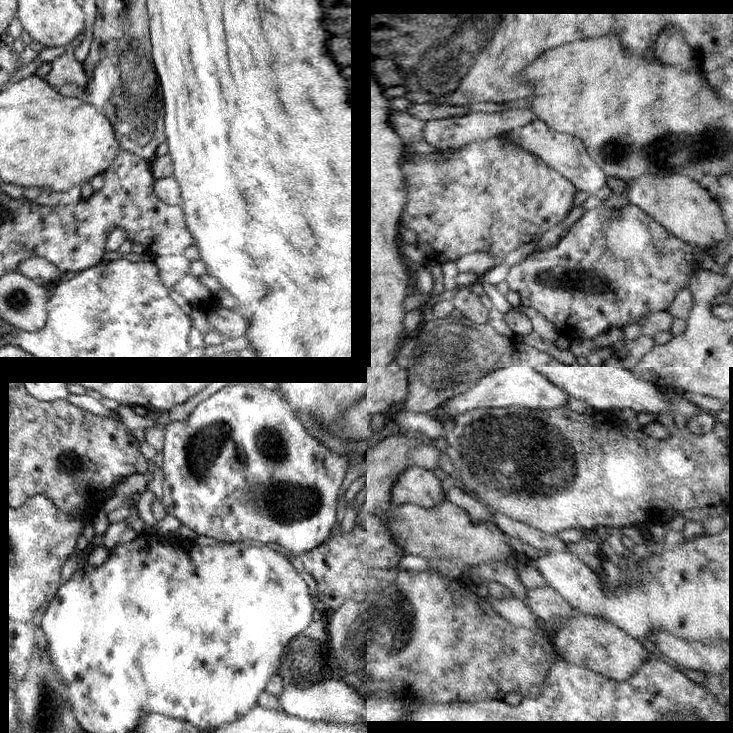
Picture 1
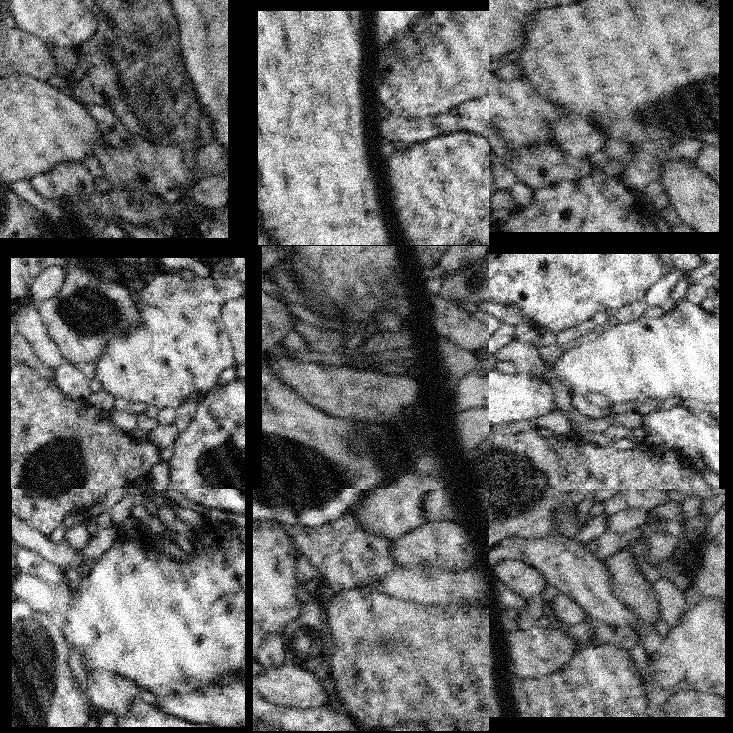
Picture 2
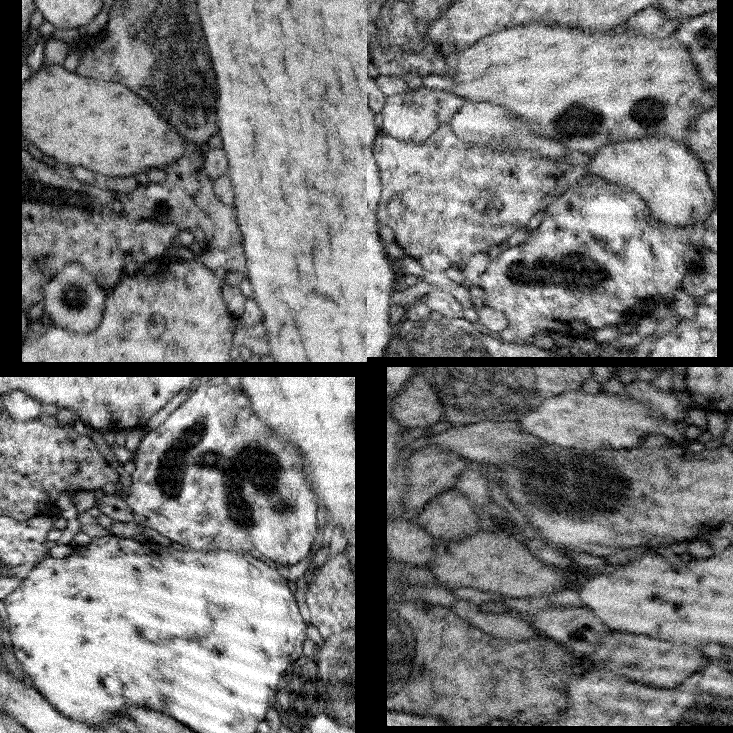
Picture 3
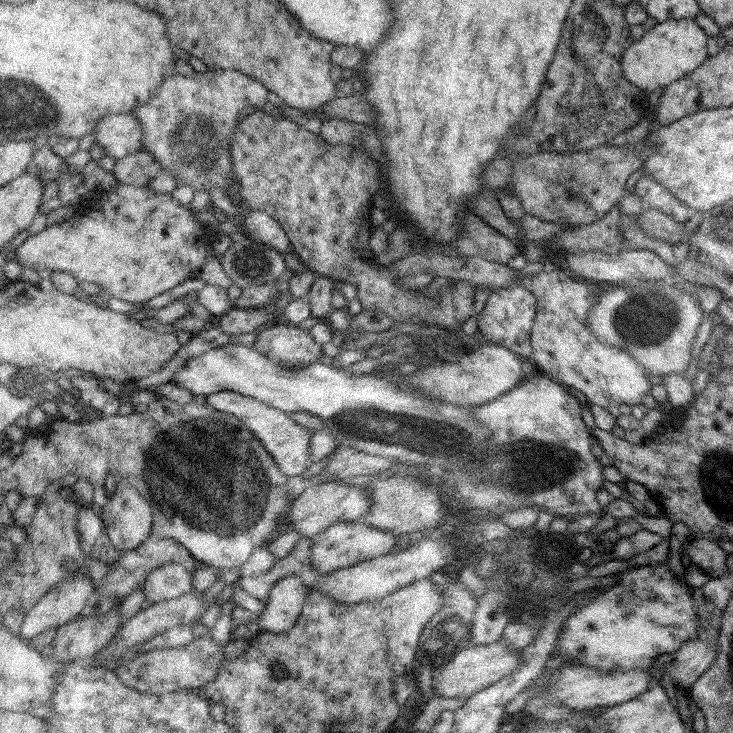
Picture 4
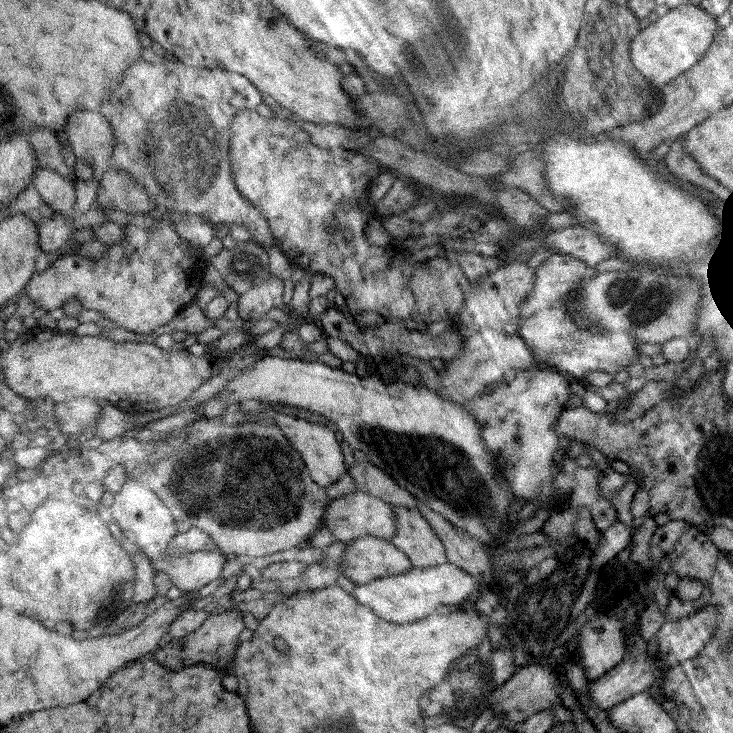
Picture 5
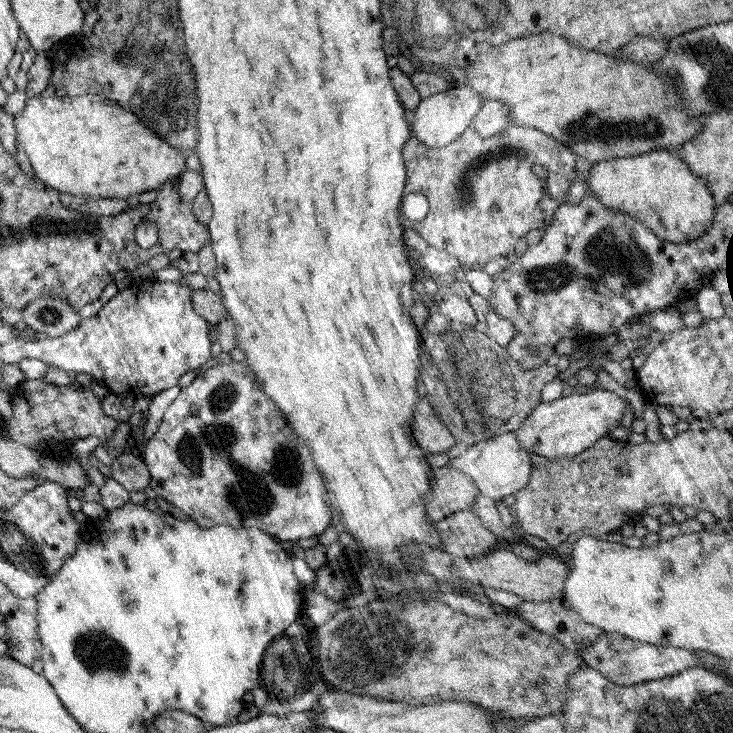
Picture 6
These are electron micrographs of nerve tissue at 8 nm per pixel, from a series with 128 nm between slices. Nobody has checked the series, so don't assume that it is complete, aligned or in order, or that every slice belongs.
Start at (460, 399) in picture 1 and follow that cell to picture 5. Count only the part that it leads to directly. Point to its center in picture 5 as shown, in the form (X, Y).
(323, 458)

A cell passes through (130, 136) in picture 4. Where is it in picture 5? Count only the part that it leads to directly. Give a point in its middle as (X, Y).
(90, 138)

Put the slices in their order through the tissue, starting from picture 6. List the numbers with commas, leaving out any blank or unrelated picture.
6, 3, 1, 2, 4, 5

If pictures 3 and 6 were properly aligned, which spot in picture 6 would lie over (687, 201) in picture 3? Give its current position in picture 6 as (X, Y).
(693, 215)

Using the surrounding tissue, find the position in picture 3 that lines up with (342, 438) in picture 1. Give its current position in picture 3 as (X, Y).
(321, 440)

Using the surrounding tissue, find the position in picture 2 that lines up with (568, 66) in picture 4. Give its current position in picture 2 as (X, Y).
(161, 41)

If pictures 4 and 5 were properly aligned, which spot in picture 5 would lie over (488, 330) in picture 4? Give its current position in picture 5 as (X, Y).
(467, 318)

